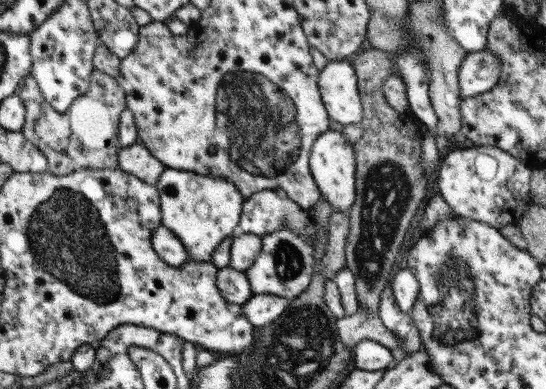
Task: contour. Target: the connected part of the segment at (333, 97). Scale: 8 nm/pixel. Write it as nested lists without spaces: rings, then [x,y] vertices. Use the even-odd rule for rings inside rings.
[[[350,57],[329,61],[328,66],[321,70],[321,95],[334,122],[345,126],[360,123],[365,117],[358,81],[357,70]]]

